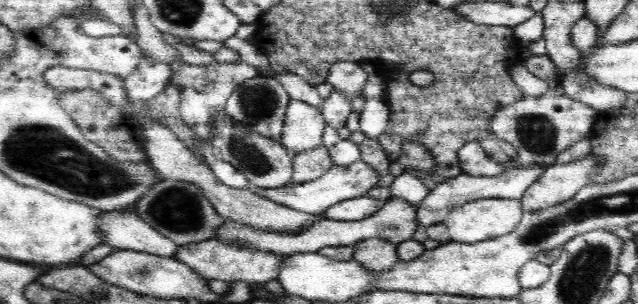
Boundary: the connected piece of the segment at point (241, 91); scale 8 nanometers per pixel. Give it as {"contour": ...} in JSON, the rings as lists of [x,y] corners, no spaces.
{"contour":[[[258,75],[244,80],[240,87],[230,94],[225,107],[228,115],[239,124],[244,123],[246,127],[254,129],[256,132],[261,132],[273,140],[280,140],[290,102],[291,95],[279,80],[271,76]]]}

